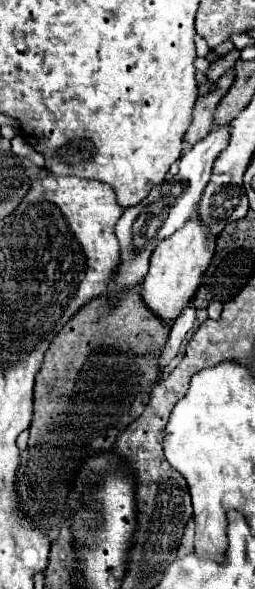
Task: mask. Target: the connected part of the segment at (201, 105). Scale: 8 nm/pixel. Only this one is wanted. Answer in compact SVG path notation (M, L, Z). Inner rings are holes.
M230 69L224 76L222 76L216 83L216 90L206 94L206 96L200 96L196 106L194 106L194 120L190 124L190 128L186 130L184 134L184 140L188 144L196 144L198 140L202 140L214 126L214 112L218 108L218 102L227 93L229 87L236 80L235 69Z

